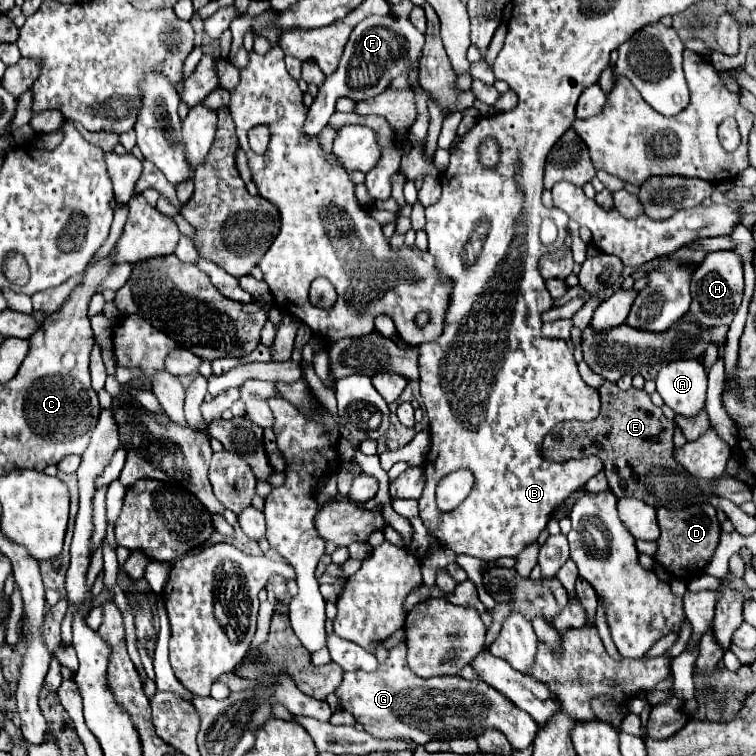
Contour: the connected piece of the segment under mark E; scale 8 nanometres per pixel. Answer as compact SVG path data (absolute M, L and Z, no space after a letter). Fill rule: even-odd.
M608 381L600 387L600 399L602 409L594 421L560 423L552 433L546 435L542 453L548 459L568 461L588 455L600 455L604 461L610 491L618 499L642 499L652 507L664 505L668 509L684 509L694 503L706 503L706 499L712 495L726 497L736 505L752 501L752 489L736 477L702 481L700 477L684 473L684 469L676 465L676 461L672 459L674 423L662 415L660 407L650 401L650 395L644 389L630 387L628 391L620 391L616 383Z

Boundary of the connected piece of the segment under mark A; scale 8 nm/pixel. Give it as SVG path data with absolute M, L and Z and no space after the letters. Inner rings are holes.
M680 359L660 369L656 391L676 415L696 417L704 409L706 383L706 371L696 359Z

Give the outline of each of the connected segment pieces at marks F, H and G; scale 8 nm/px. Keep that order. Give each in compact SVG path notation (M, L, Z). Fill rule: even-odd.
M372 15L364 19L360 25L354 27L336 73L332 73L332 77L326 77L324 85L318 91L318 97L308 109L302 133L306 137L316 137L334 113L338 97L352 97L354 101L362 101L380 95L390 85L390 81L396 79L408 67L412 59L420 57L422 47L424 35L418 29L414 29L414 25L408 19L394 19L390 15Z
M714 251L704 257L700 267L692 275L692 307L690 311L696 319L706 327L720 327L730 325L736 311L742 303L744 293L744 275L742 275L742 259L736 251Z
M406 643L392 647L386 663L374 673L344 673L344 679L334 693L340 697L342 709L352 713L356 721L378 739L394 739L400 735L406 741L426 745L434 739L468 739L478 737L486 729L498 729L508 737L514 749L526 749L534 741L538 729L528 713L516 709L508 697L484 681L468 681L458 675L434 679L414 675L406 663Z

